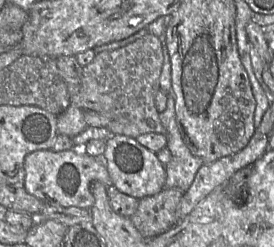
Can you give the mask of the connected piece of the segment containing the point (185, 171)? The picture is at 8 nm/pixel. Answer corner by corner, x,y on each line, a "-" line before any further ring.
170,17
164,19
165,32
160,36
163,66
159,78
159,89
167,95
167,106
162,113
159,113
159,118
166,129
167,147
172,154
170,162
165,166
167,174
165,188
176,188
185,193
204,162
190,152
177,126
174,92
171,84
171,64
166,44
166,28
169,21

